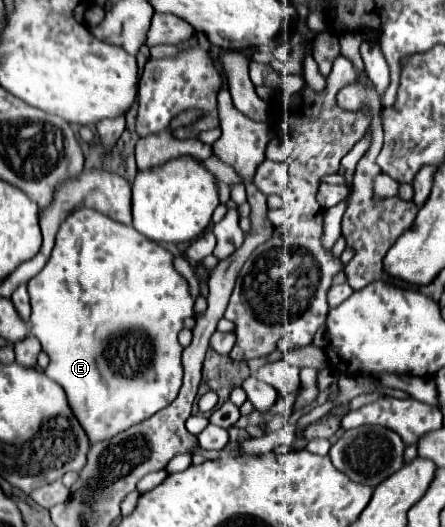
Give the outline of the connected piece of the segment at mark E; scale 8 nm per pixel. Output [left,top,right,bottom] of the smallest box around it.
[28,208,194,444]

